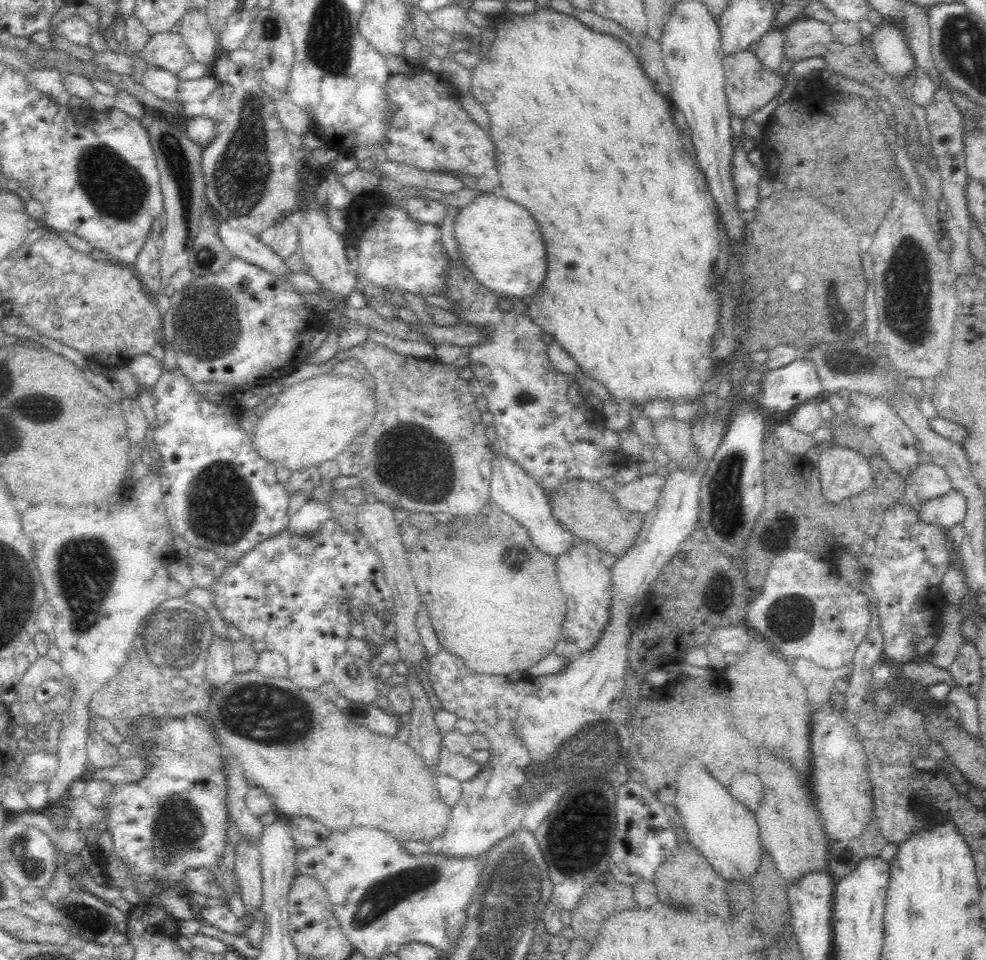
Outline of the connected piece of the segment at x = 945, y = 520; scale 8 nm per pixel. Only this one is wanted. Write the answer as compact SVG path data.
M952 489L923 503L917 509L917 517L927 524L949 529L964 520L966 509L965 496Z

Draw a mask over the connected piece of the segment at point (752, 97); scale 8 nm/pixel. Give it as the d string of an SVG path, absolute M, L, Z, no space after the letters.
M742 50L723 61L724 76L726 77L726 98L730 114L742 119L750 117L753 112L768 104L772 98L783 90L786 75L780 75L776 70L768 70L756 59L756 54L750 50Z

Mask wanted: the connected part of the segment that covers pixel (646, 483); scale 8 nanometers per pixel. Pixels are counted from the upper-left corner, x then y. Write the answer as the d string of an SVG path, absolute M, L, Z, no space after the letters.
M664 474L640 475L631 483L614 486L613 497L630 512L646 514L652 510L660 498L660 490L664 486Z

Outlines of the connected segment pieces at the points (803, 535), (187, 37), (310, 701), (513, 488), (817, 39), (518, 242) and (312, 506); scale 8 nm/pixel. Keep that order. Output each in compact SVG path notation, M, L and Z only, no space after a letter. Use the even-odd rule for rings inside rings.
M772 430L764 438L763 458L766 480L764 506L760 516L756 518L758 522L753 534L746 542L748 548L744 550L740 566L744 577L748 576L748 584L756 586L754 592L764 584L772 560L784 550L804 549L815 559L827 560L830 557L830 551L824 543L827 535L834 535L842 549L852 556L864 554L864 541L876 537L884 510L895 504L904 491L903 477L894 472L879 452L868 458L872 469L872 489L842 499L839 503L826 501L820 487L819 470L806 457L786 454Z
M196 8L184 14L177 30L190 49L194 62L212 67L221 51L205 11Z
M252 670L244 673L236 673L235 676L226 682L226 684L214 684L209 686L214 688L214 692L210 694L210 690L207 690L206 700L210 700L210 712L208 717L212 721L214 731L220 738L220 742L224 746L224 749L228 751L228 754L234 756L236 761L242 765L244 777L250 780L250 783L255 786L260 786L266 794L272 800L272 804L275 806L274 811L286 816L307 816L312 820L317 820L326 825L331 831L337 830L338 832L344 832L348 828L356 826L365 826L368 828L376 828L387 832L394 837L398 842L404 842L404 840L415 840L416 842L437 842L439 837L444 834L448 820L450 820L451 808L441 802L441 796L438 792L438 787L435 783L435 777L433 771L428 769L424 760L419 754L415 753L415 750L409 747L406 741L397 739L396 737L378 734L368 730L364 726L358 726L352 724L345 719L342 711L334 704L330 703L326 696L320 693L318 690L306 690L296 686L291 680L286 678L268 678L256 670ZM252 730L260 730L264 732L260 738L252 736L254 732Z
M490 446L492 456L491 482L490 482L490 500L498 504L502 513L509 514L512 519L524 527L530 535L532 544L548 556L560 556L568 552L572 546L573 537L558 522L558 519L552 515L552 507L548 503L547 494L543 488L533 481L533 478L522 469L516 462L496 455L492 446Z
M799 17L783 29L784 59L792 63L824 57L833 44L831 25L813 18Z
M495 191L482 193L474 202L459 209L454 221L454 237L460 247L461 261L480 284L503 296L528 300L537 292L546 278L546 248L544 248L538 224L528 214L528 210L524 210L516 202L500 198L500 194Z
M310 499L291 515L287 529L301 536L316 536L330 518L330 508L326 504Z

